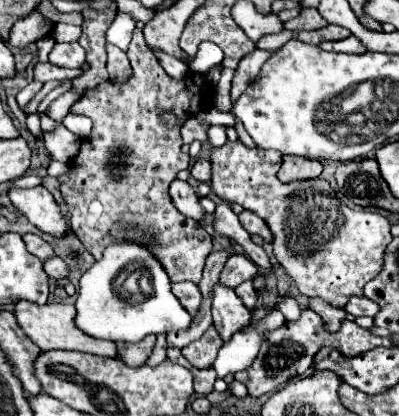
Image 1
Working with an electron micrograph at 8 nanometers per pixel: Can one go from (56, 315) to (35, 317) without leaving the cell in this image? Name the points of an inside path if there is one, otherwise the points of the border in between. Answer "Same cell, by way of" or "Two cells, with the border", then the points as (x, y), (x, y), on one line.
Same cell, by way of (45, 322)

